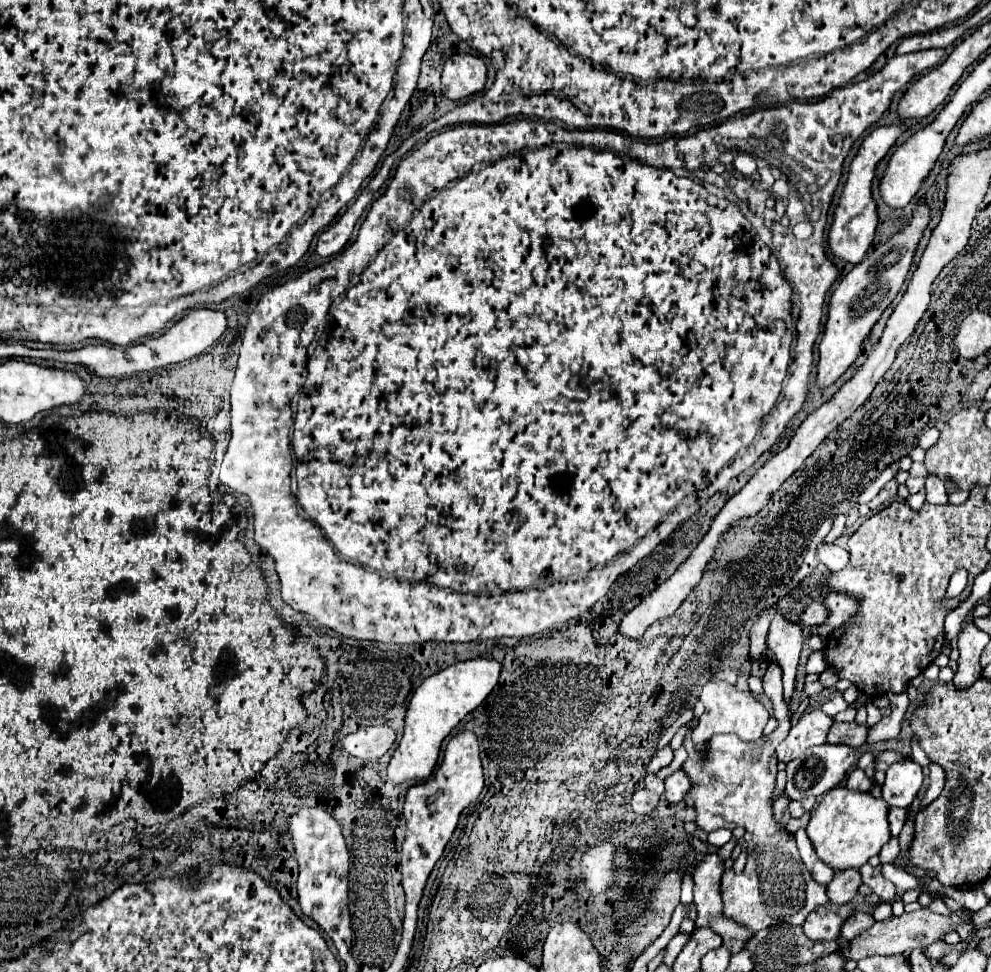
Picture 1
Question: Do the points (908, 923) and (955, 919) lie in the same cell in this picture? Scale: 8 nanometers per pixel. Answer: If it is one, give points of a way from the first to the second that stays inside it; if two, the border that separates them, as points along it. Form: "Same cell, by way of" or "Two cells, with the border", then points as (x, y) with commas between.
Same cell, by way of (939, 924)

